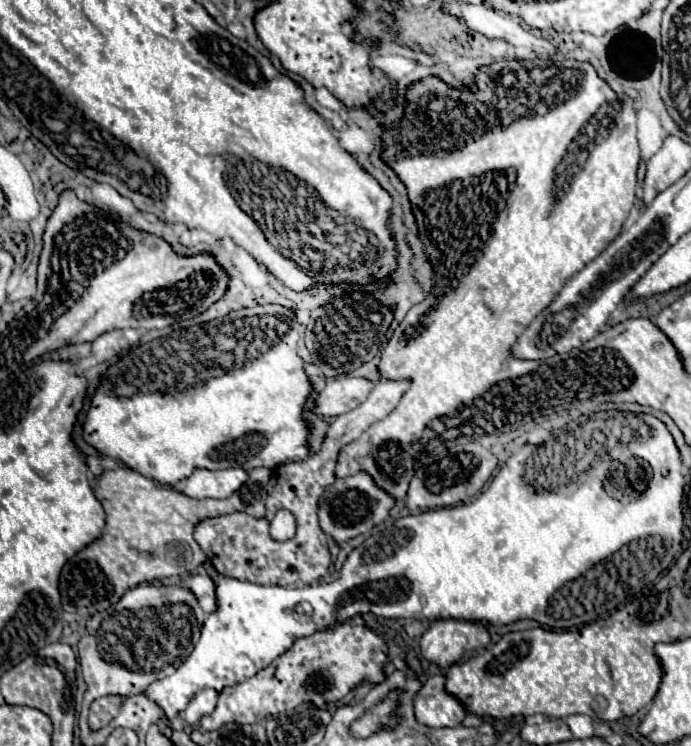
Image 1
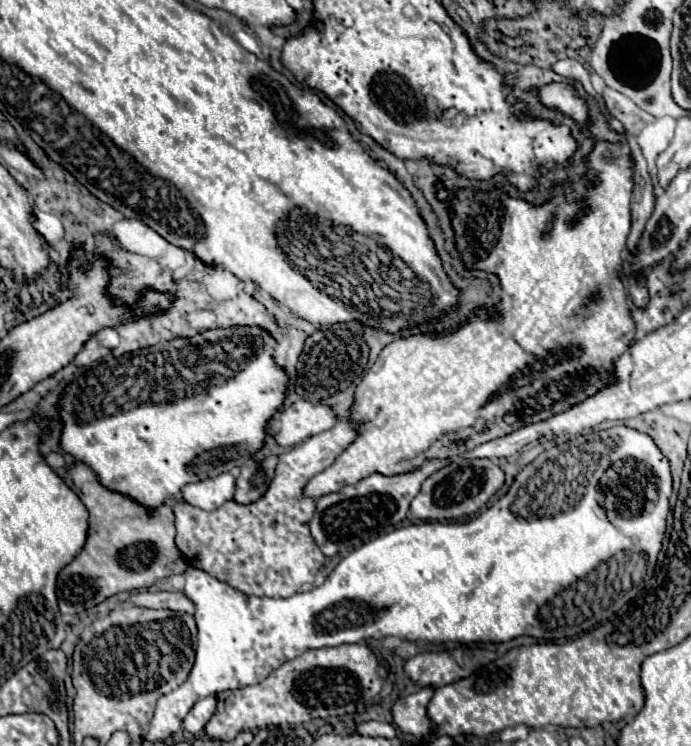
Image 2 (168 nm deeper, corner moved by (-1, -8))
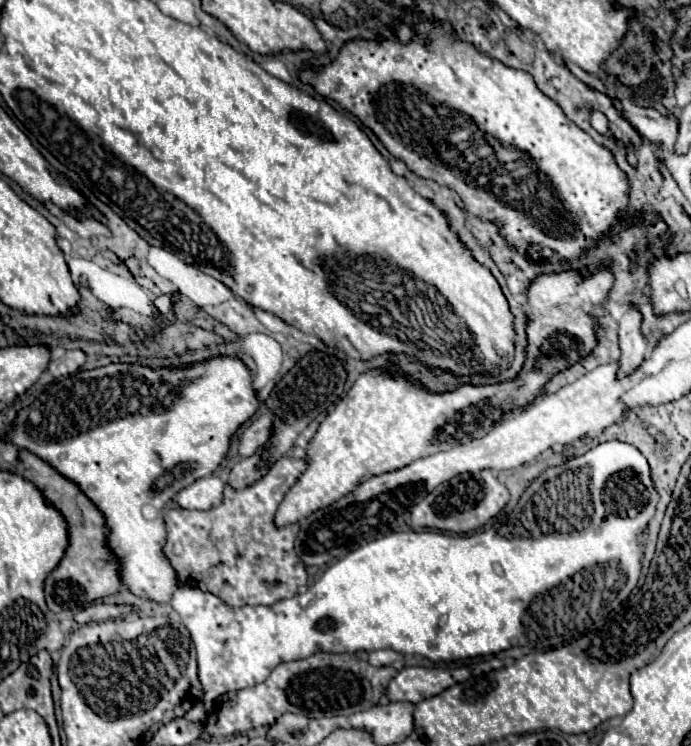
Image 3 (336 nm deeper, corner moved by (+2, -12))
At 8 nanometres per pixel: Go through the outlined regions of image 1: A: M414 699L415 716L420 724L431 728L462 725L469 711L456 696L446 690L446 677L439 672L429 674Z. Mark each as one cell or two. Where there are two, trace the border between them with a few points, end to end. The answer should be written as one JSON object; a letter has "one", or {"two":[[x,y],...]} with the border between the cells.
{"A":"one"}

